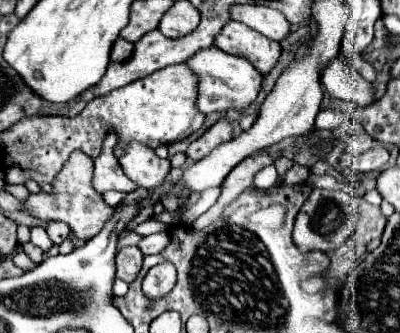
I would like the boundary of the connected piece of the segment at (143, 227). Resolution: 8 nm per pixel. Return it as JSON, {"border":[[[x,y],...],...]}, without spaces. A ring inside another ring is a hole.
{"border":[[[148,219],[133,230],[129,230],[128,228],[126,228],[125,230],[123,230],[123,232],[121,232],[121,234],[119,234],[119,238],[124,237],[126,234],[131,232],[137,233],[140,236],[144,237],[144,236],[148,236],[150,234],[156,233],[158,231],[160,232],[165,230],[166,230],[166,225],[164,223],[160,221],[159,222],[155,221],[153,219],[151,220]]]}

